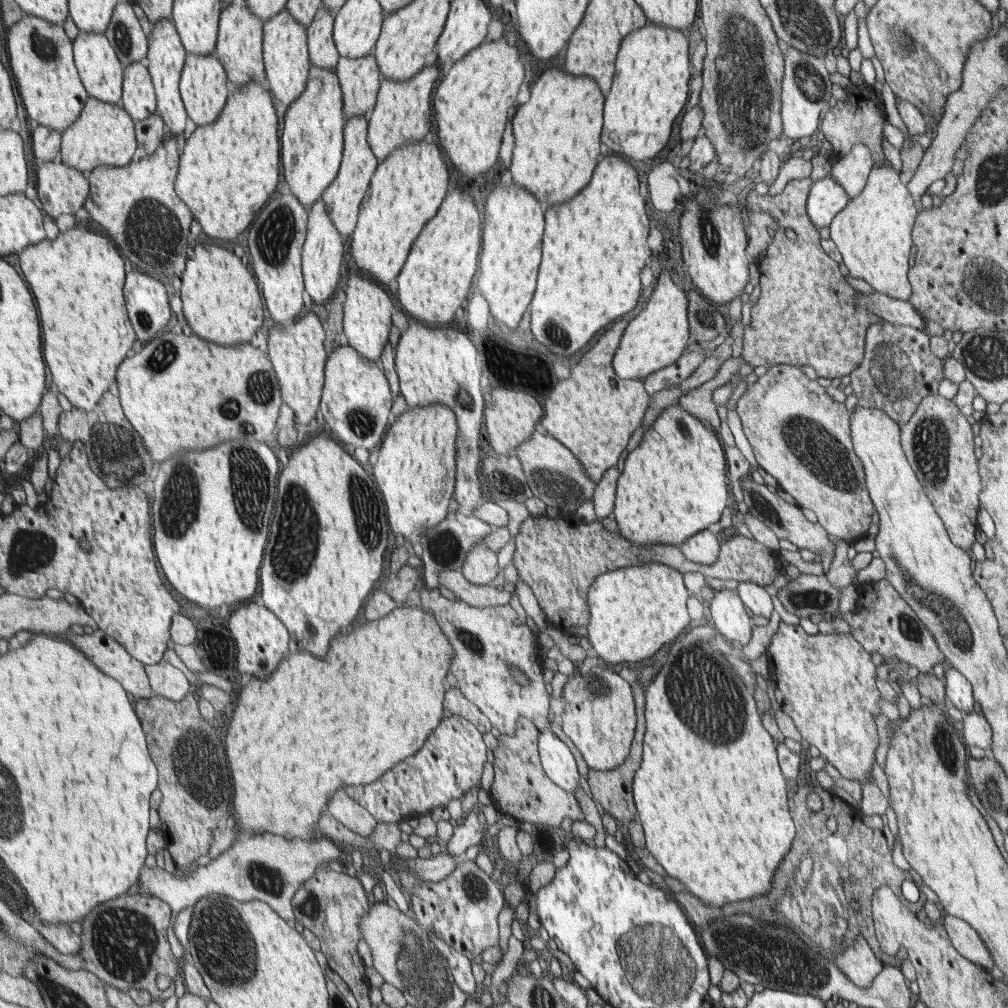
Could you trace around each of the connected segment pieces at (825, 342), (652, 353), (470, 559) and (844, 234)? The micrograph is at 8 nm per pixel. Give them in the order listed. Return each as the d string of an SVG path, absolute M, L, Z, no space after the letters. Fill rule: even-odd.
M809 177L788 181L785 188L771 196L758 194L752 185L742 197L751 212L767 212L777 221L777 229L771 231L770 242L759 255L761 295L758 303L751 308L750 326L744 327L742 358L748 365L774 366L794 365L812 367L818 377L841 378L858 369L863 361L866 330L870 326L882 323L881 316L855 303L857 290L852 287L840 271L839 263L834 261L820 245L820 233L810 220L806 210L807 198L814 180ZM786 230L794 230L796 241L786 237Z
M663 270L654 288L649 290L646 307L629 321L613 360L614 373L619 377L644 380L648 375L677 363L689 347L689 296L677 281L667 270Z
M484 544L473 546L469 550L460 570L466 580L477 585L490 585L499 571L498 556Z
M889 163L874 166L862 192L849 199L849 203L834 217L829 226L830 238L835 242L838 252L842 254L842 262L848 268L850 276L862 278L877 292L892 298L910 300L913 290L908 278L910 269L908 258L912 252L912 229L920 210L907 185L900 181L898 171Z

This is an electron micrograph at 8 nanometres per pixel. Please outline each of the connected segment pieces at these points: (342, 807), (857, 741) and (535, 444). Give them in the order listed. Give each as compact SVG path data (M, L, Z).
M344 788L334 792L328 804L328 813L352 832L368 839L370 833L374 833L376 820L367 812L367 809L359 806L356 801L348 796Z
M782 620L779 623L778 630L772 636L770 647L767 649L766 654L769 659L770 679L774 682L776 688L776 702L781 706L781 710L792 718L802 738L806 740L806 742L809 742L810 745L816 746L821 756L832 766L835 766L844 778L859 780L861 784L868 779L872 779L871 770L875 760L874 752L876 752L879 739L874 718L880 714L879 700L882 699L881 692L876 682L877 676L880 673L880 668L874 665L872 655L865 648L862 648L862 645L850 633L817 633L816 635L808 635L800 625L786 624Z
M535 432L531 438L523 442L515 451L520 466L524 472L534 474L534 470L550 470L564 474L572 480L576 480L584 488L584 496L593 500L595 483L586 476L582 464L576 460L577 456L559 440L552 435L542 435Z

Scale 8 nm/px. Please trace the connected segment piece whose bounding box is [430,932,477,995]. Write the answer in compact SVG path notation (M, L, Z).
M430 932L430 940L434 941L434 945L438 947L438 951L442 952L442 956L446 959L447 966L450 967L451 975L454 977L454 982L469 995L473 995L477 986L477 981L473 975L473 967L470 959L462 955L448 946L444 940L440 940L437 934Z

